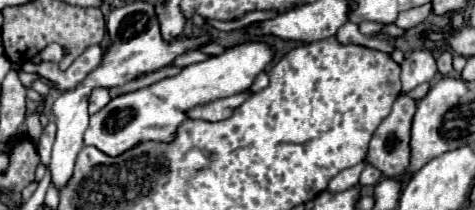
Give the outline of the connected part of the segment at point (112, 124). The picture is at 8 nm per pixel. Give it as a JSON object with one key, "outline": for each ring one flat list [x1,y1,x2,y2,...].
{"outline":[[249,40,227,48,223,54,209,56,203,62,189,64,177,76,121,94,91,116,89,128,85,130,85,144,95,146,107,156,119,156,135,148,139,142,173,142,179,126,189,118,187,110,249,90,257,74,263,72,271,60,273,50,265,42]]}

